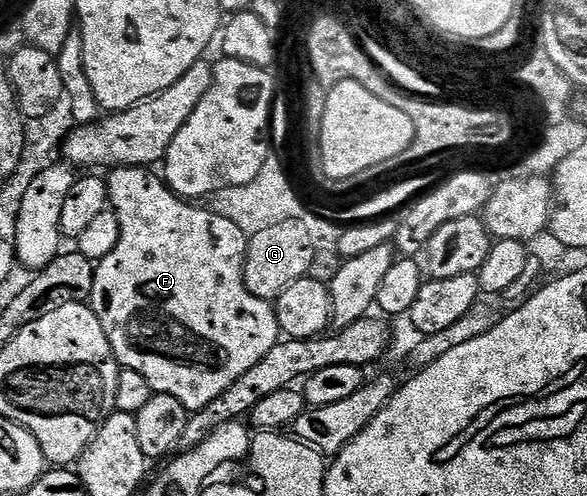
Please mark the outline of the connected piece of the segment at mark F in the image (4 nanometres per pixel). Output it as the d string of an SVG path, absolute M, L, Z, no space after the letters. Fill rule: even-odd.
M117 166L108 173L109 202L112 211L116 212L119 218L119 246L115 246L115 250L111 250L107 258L96 261L93 269L93 293L89 296L88 303L103 326L103 334L107 334L107 342L111 342L113 357L118 365L121 368L130 368L143 374L143 378L151 382L154 393L162 392L171 398L179 398L179 402L183 402L183 406L189 409L190 413L194 413L203 406L207 406L207 402L219 398L219 394L223 394L223 390L227 390L227 386L231 386L235 378L243 378L243 374L247 374L247 370L251 370L255 362L260 362L268 354L271 346L279 343L283 333L277 321L276 307L268 300L255 298L245 285L243 266L245 265L245 251L249 245L245 232L239 230L235 222L215 214L208 207L197 208L201 206L178 196L158 173L156 176L153 172L156 171L148 167Z

